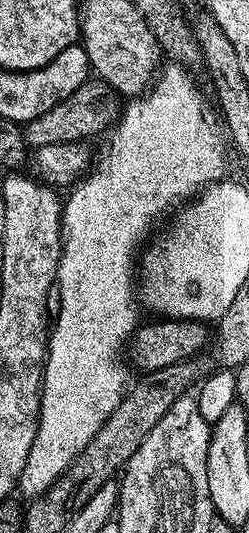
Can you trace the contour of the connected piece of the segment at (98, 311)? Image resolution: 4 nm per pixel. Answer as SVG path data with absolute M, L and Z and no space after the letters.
M166 66L161 68L149 90L131 98L127 102L130 104L121 108L114 126L108 132L110 140L102 156L99 159L97 156L85 178L64 199L60 228L62 255L58 258L56 280L58 316L55 319L53 316L48 331L36 437L32 441L32 449L28 449L28 461L24 461L17 485L17 490L23 491L30 501L43 495L78 460L80 453L88 449L96 433L100 433L102 426L112 417L112 413L116 413L128 394L126 382L130 375L122 360L122 346L131 342L140 326L136 264L154 222L161 215L168 214L177 203L185 204L210 184L223 182L227 178L228 131L222 115L213 102L210 104L206 100L205 93L198 88L197 81L190 76L192 74L186 67Z

